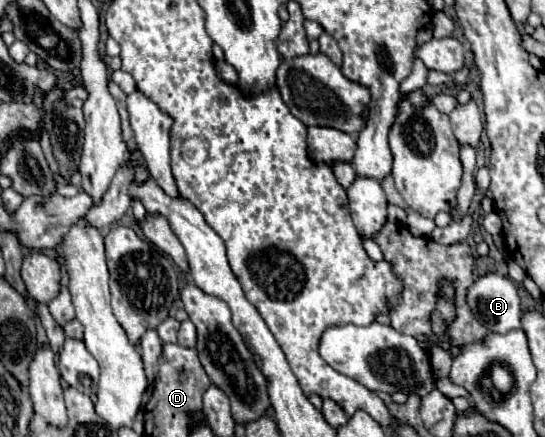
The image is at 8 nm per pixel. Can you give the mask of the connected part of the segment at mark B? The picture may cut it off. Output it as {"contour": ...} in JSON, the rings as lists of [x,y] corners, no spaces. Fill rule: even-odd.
{"contour":[[[499,272],[477,278],[467,292],[467,302],[475,318],[491,332],[507,334],[513,328],[521,328],[521,304],[517,288]]]}

